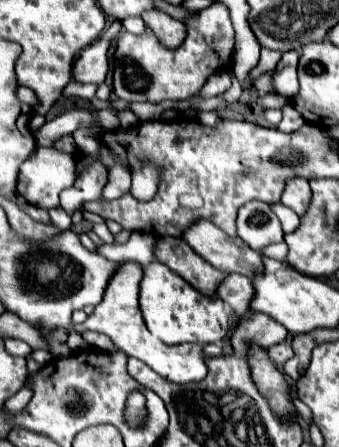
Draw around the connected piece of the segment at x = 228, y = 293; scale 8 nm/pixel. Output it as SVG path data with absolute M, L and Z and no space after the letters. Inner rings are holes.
M226 274L226 278L218 286L218 296L226 304L230 304L230 308L238 316L244 316L248 312L248 302L252 294L254 294L254 288L250 278L242 274Z

